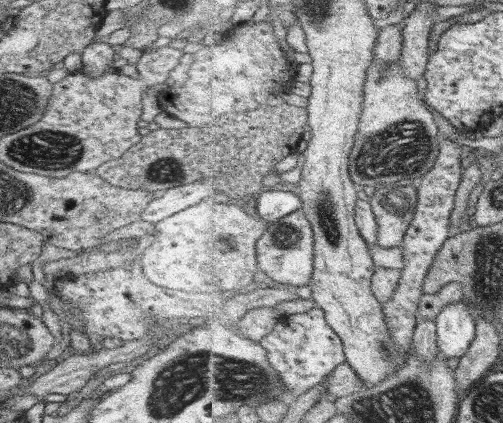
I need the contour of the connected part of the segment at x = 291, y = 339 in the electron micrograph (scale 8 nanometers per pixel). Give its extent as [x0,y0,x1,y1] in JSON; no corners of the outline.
[261,305,347,397]

